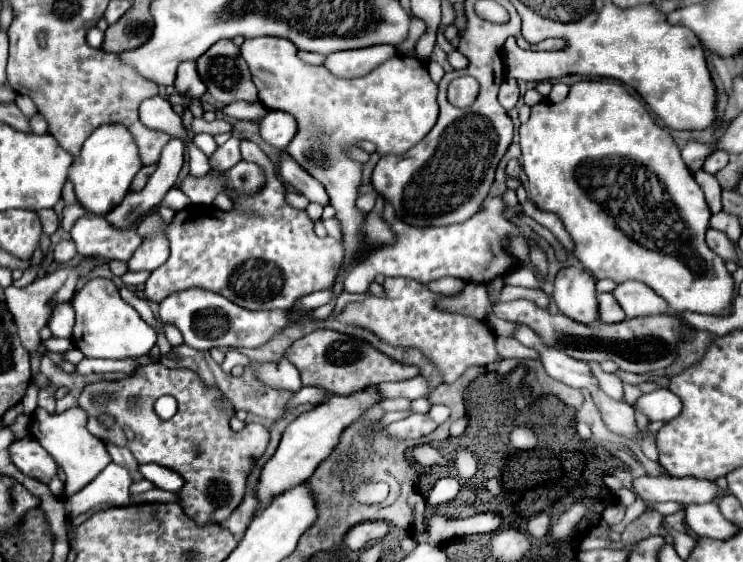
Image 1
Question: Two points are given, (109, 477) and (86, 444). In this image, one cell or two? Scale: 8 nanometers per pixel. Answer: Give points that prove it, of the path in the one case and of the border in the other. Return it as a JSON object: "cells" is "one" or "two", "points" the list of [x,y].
{"cells":"two","points":[[64,498],[73,496],[76,492],[82,490],[84,486],[92,482],[112,462]]}

